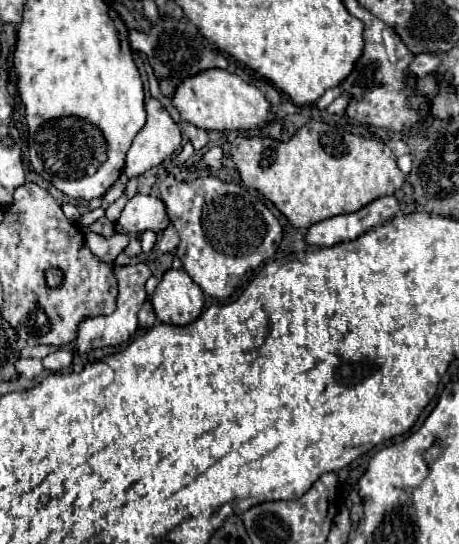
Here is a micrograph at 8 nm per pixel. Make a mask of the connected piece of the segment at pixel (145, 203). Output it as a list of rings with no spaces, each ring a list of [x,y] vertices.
[[[137,194],[125,204],[119,216],[119,226],[131,236],[139,236],[145,230],[165,230],[169,226],[169,216],[159,198]]]

